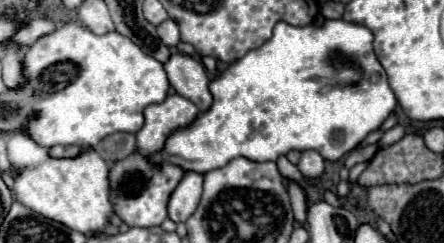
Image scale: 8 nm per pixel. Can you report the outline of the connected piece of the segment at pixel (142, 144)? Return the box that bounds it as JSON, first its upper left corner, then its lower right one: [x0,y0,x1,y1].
[136,94,198,154]

